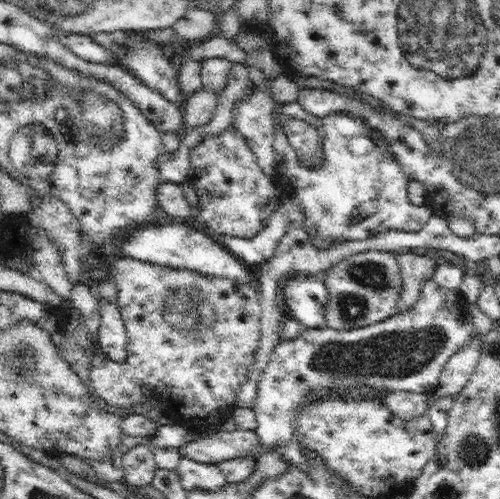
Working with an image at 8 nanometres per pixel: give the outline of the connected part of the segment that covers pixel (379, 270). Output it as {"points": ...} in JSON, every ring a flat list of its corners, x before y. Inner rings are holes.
{"points":[[366,251,346,257,324,271,327,289,325,303,326,328,352,330,385,321,396,313,402,289,402,276,396,255,380,251]]}

